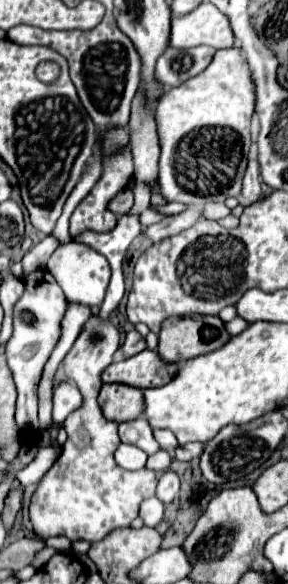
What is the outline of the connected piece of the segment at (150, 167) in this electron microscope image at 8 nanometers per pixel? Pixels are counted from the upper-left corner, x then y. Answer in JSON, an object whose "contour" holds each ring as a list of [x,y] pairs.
{"contour":[[[140,93],[132,101],[132,115],[128,127],[132,129],[130,135],[130,145],[132,145],[132,155],[134,155],[134,169],[136,169],[136,179],[150,185],[150,205],[152,207],[162,207],[168,201],[160,195],[156,189],[156,173],[158,173],[158,159],[160,159],[160,143],[158,143],[158,133],[156,133],[156,121],[150,111],[150,107],[144,103]]]}

